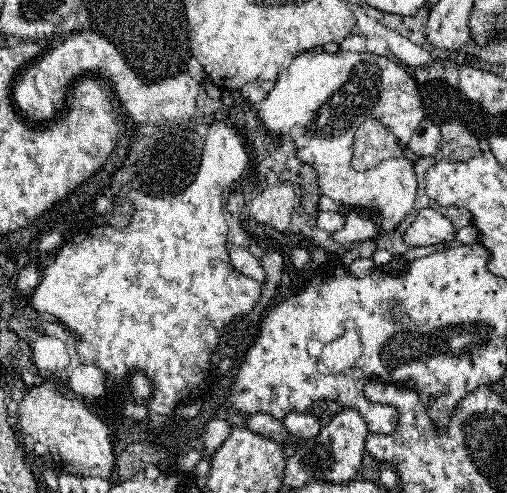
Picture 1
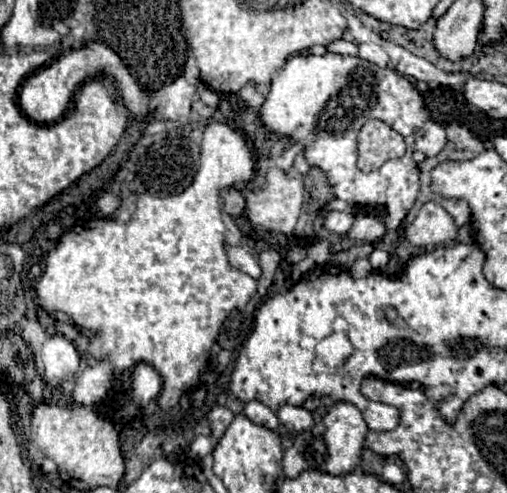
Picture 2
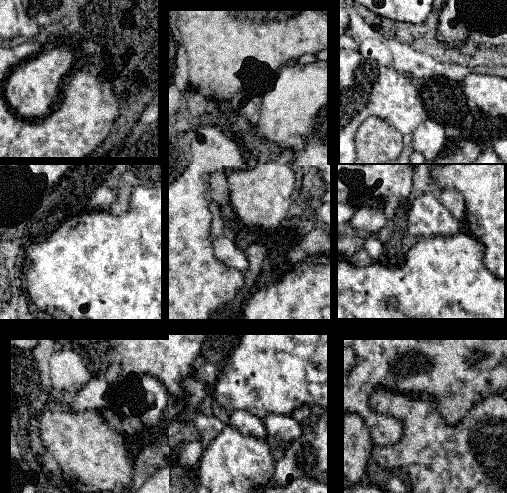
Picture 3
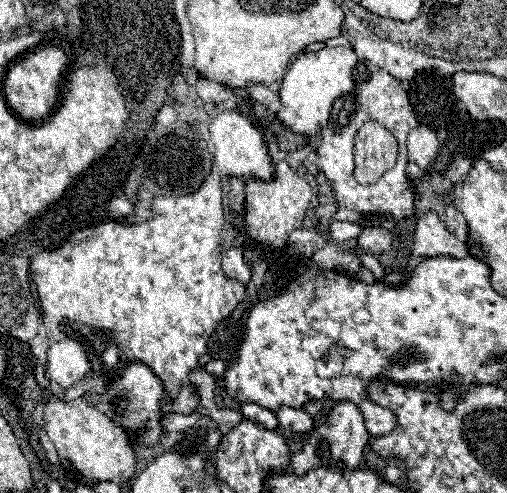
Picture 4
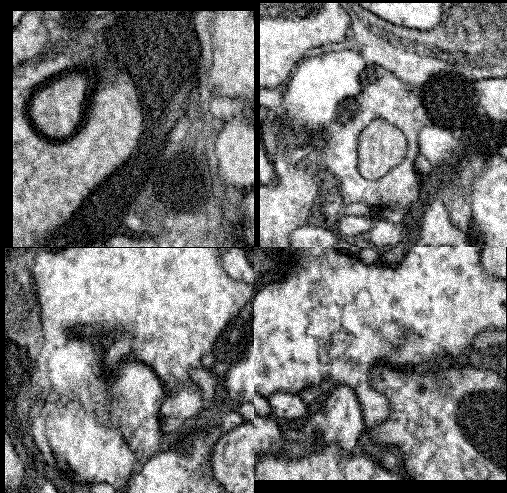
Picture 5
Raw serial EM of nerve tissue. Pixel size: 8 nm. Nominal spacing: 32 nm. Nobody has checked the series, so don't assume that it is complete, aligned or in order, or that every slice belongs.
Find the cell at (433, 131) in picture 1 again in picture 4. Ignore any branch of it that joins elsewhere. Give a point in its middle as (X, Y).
(422, 146)

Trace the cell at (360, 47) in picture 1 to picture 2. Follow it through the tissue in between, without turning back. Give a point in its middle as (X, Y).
(341, 46)

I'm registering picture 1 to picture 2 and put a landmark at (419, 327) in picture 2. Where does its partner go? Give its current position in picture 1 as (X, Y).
(420, 320)

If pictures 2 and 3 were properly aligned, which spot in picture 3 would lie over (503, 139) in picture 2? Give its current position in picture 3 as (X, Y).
(500, 139)

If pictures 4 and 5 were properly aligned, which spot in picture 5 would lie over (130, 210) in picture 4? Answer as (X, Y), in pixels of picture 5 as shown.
(137, 224)

